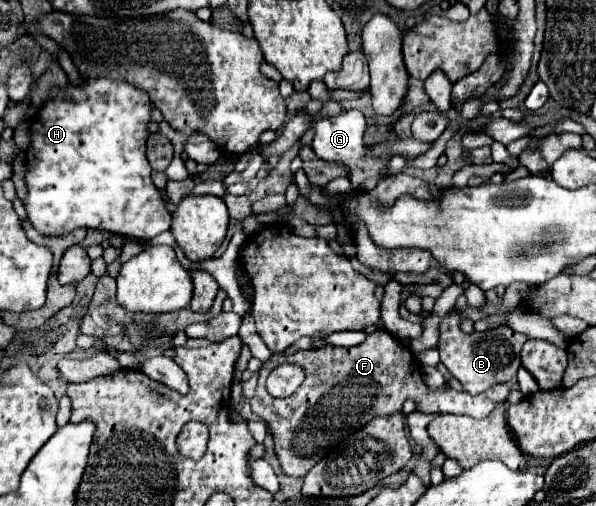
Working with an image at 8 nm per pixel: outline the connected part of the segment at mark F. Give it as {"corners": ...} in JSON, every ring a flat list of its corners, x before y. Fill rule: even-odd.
{"corners":[[375,330,363,344,353,348,325,346,321,350,299,350,295,354,273,354,259,372,257,392,251,408,271,428,275,454,283,474,303,478,333,442,343,442,361,430,375,416,389,416,401,410,405,400,415,400,419,410,433,414,467,414,471,418,487,418,497,402,505,402,511,388,507,384,471,396,453,388,431,390,421,378,421,366,413,352,405,348,387,330],[283,362,301,362,307,372,301,388,289,398,273,398,265,390,265,380,273,368]]}

